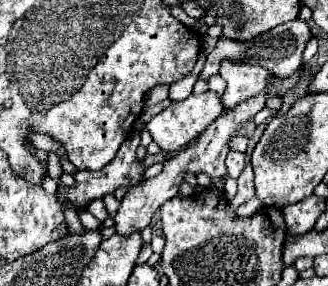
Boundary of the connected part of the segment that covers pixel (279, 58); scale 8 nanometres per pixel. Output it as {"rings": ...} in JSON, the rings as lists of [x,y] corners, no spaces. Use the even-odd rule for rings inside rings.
{"rings":[[[296,17],[294,21],[282,23],[280,27],[274,27],[272,31],[266,31],[264,35],[258,35],[256,39],[250,41],[232,41],[232,39],[218,39],[218,45],[214,47],[214,51],[208,55],[206,65],[199,75],[199,79],[208,79],[210,75],[218,73],[220,67],[220,59],[232,59],[232,61],[242,61],[242,63],[252,63],[252,65],[260,65],[264,69],[268,69],[274,75],[280,77],[288,77],[292,75],[300,65],[302,65],[302,51],[306,47],[306,43],[310,41],[312,31],[308,27],[306,21],[302,21],[300,17]]]}

